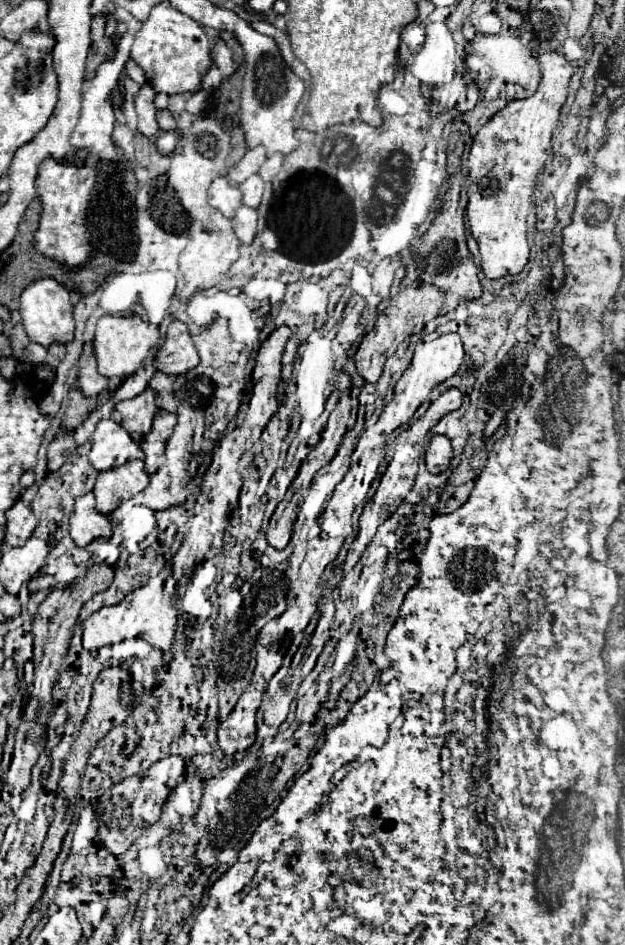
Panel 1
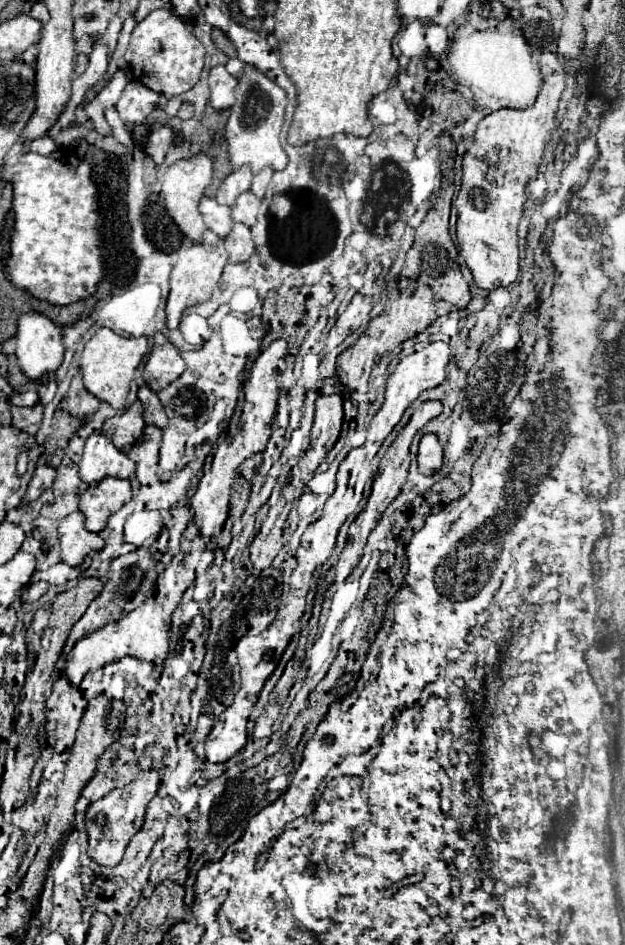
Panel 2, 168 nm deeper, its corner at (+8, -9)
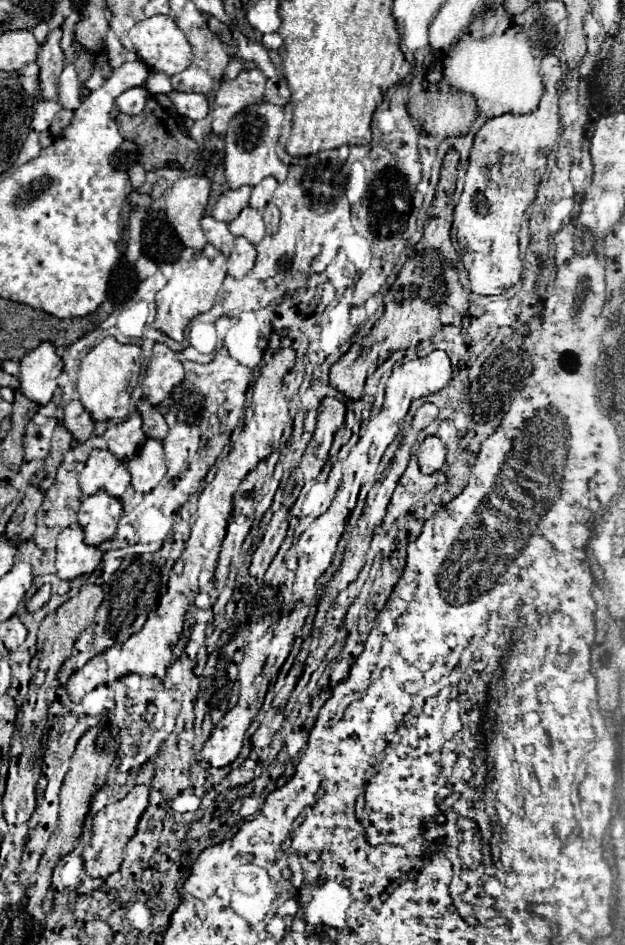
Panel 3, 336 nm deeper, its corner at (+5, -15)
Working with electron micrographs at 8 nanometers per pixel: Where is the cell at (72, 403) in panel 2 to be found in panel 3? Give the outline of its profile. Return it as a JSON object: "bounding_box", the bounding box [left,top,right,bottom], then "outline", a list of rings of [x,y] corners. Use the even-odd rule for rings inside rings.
{"bounding_box":[62,398,94,442],"outline":[[[78,398],[70,400],[66,406],[64,406],[64,420],[62,424],[70,430],[70,434],[74,436],[76,442],[84,442],[90,438],[90,434],[94,432],[94,418],[92,414],[80,404]]]}

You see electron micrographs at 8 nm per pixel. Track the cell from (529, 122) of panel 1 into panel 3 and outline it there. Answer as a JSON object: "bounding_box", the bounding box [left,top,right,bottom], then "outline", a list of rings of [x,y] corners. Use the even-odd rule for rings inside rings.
{"bounding_box":[451,54,564,294],"outline":[[[552,54],[542,60],[544,96],[538,110],[516,116],[502,114],[490,118],[474,138],[466,184],[456,204],[451,227],[452,244],[468,272],[470,290],[474,294],[502,294],[522,276],[518,254],[518,234],[526,208],[534,202],[538,184],[546,172],[546,156],[558,140],[560,116],[558,98],[564,86],[560,60]]]}

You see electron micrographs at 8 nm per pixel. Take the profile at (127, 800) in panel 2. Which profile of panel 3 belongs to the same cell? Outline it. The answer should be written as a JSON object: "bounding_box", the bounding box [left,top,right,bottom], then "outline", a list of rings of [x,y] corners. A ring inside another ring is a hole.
{"bounding_box":[84,784,150,878],"outline":[[[138,784],[130,790],[130,794],[126,798],[122,798],[114,804],[108,804],[104,810],[100,810],[94,816],[94,820],[92,820],[92,826],[94,826],[92,842],[84,850],[84,868],[92,878],[106,878],[120,868],[122,858],[124,858],[124,848],[136,832],[140,816],[144,814],[144,810],[148,806],[148,798],[150,798],[150,788],[144,784]]]}

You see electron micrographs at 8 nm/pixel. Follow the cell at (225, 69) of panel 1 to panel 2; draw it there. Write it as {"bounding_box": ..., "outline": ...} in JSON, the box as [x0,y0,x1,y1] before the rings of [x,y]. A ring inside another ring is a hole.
{"bounding_box":[209,66,237,112],"outline":[[[217,66],[211,70],[209,74],[209,90],[211,90],[211,108],[221,112],[233,106],[235,102],[235,86],[237,86],[237,78],[231,76],[225,66]]]}

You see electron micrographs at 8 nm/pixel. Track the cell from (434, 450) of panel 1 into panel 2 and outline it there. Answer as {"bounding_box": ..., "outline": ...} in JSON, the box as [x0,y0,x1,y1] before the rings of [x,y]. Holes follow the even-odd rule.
{"bounding_box":[417,434,443,476],"outline":[[[423,434],[421,442],[419,442],[417,462],[419,462],[419,472],[425,474],[425,476],[431,476],[441,468],[441,464],[443,464],[443,448],[441,448],[435,434]]]}

